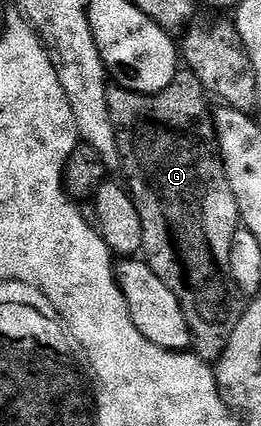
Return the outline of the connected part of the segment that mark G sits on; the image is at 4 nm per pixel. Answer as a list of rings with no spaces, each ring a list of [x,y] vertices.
[[[180,70],[173,78],[172,84],[156,94],[141,94],[112,86],[107,89],[106,95],[108,96],[110,119],[114,129],[116,129],[120,166],[122,170],[129,167],[130,174],[134,174],[134,187],[129,191],[134,198],[136,208],[142,206],[140,220],[144,224],[144,240],[142,241],[141,253],[144,255],[144,261],[152,268],[152,272],[156,272],[156,276],[160,276],[160,280],[164,280],[164,284],[168,284],[168,288],[172,292],[172,296],[176,296],[176,300],[182,298],[179,304],[188,320],[193,353],[208,363],[217,363],[224,348],[228,348],[228,336],[232,336],[232,328],[236,328],[236,324],[240,324],[244,296],[238,291],[238,285],[236,280],[232,280],[232,272],[230,271],[232,240],[240,228],[236,196],[232,196],[232,188],[228,184],[228,176],[224,172],[222,153],[218,151],[218,137],[214,127],[214,115],[211,113],[210,107],[208,108],[208,96],[199,80],[189,70]]]

